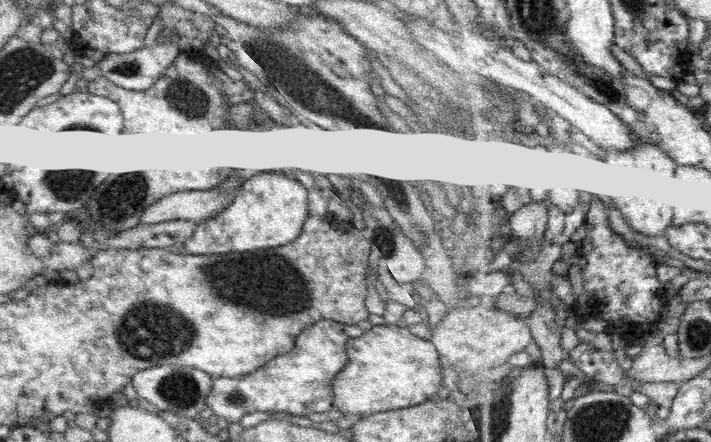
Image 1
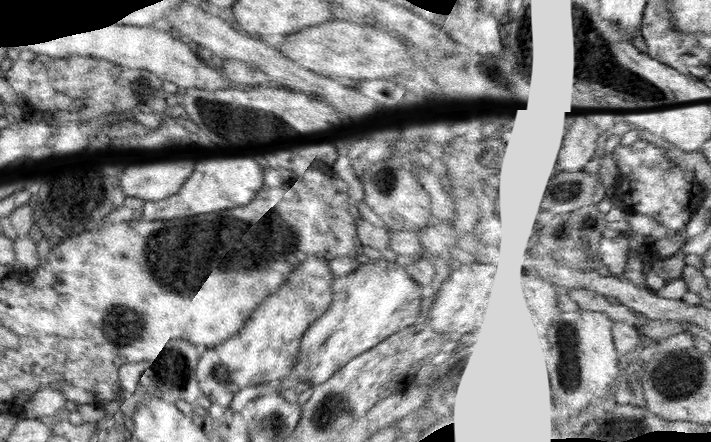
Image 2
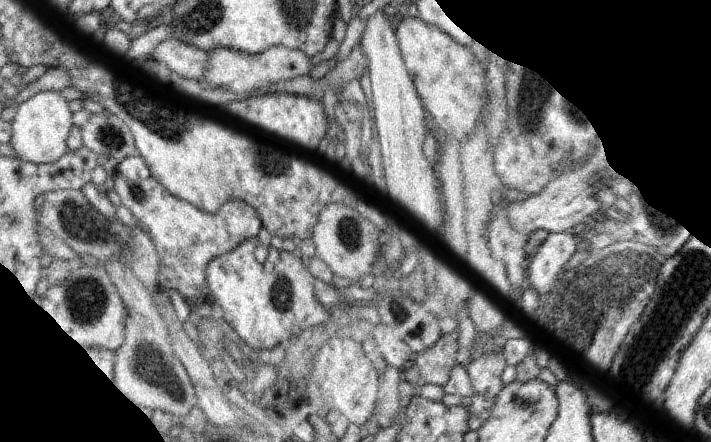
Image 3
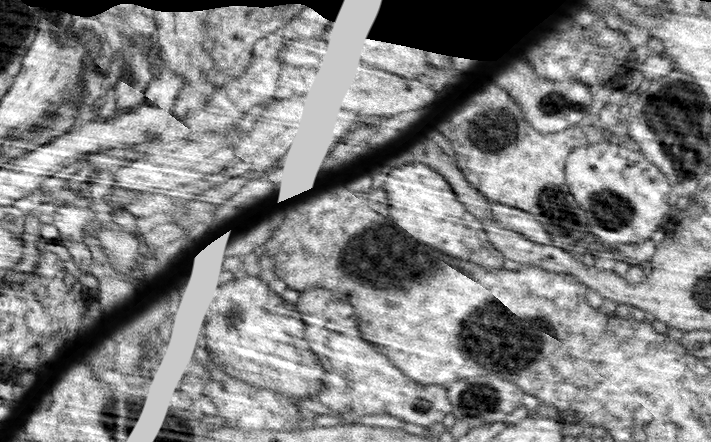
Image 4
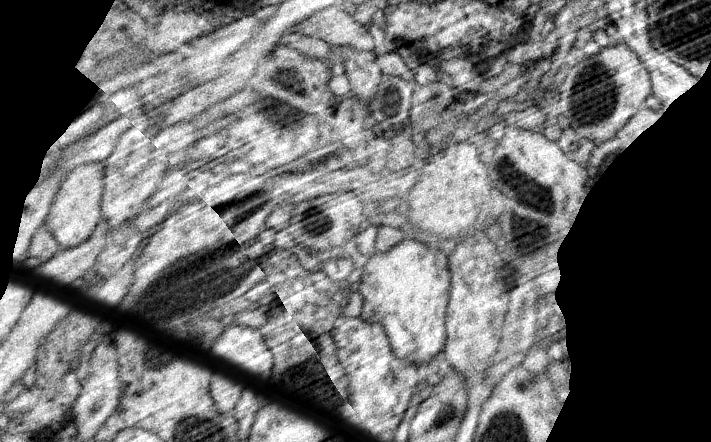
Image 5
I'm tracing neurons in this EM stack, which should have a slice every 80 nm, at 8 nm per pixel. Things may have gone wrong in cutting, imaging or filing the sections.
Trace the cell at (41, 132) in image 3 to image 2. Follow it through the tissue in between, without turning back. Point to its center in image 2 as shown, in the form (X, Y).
(162, 426)

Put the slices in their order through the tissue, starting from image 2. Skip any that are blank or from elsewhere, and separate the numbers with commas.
2, 5, 1, 4, 3

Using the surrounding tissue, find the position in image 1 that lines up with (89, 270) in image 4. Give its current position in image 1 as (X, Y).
(561, 249)

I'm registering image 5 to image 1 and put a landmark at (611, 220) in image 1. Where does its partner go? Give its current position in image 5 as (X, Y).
(410, 10)

